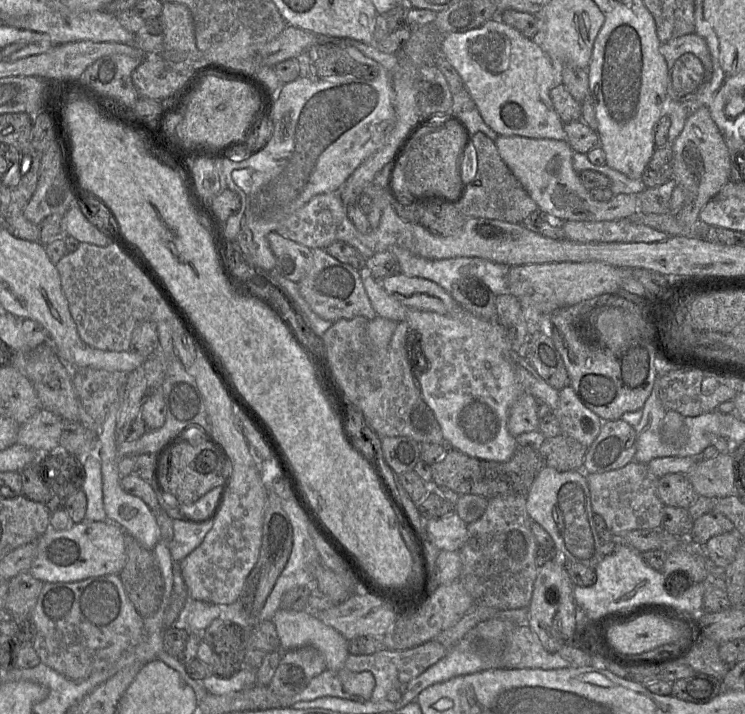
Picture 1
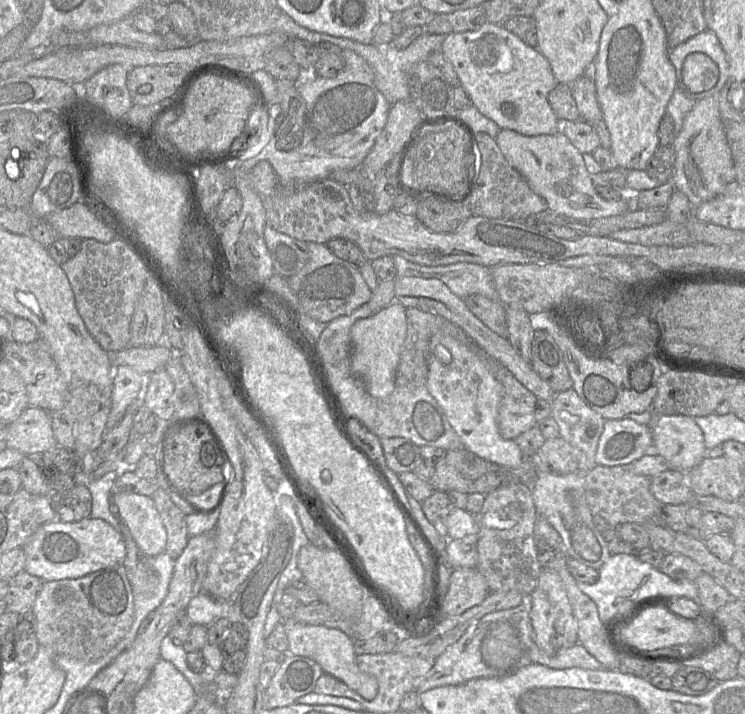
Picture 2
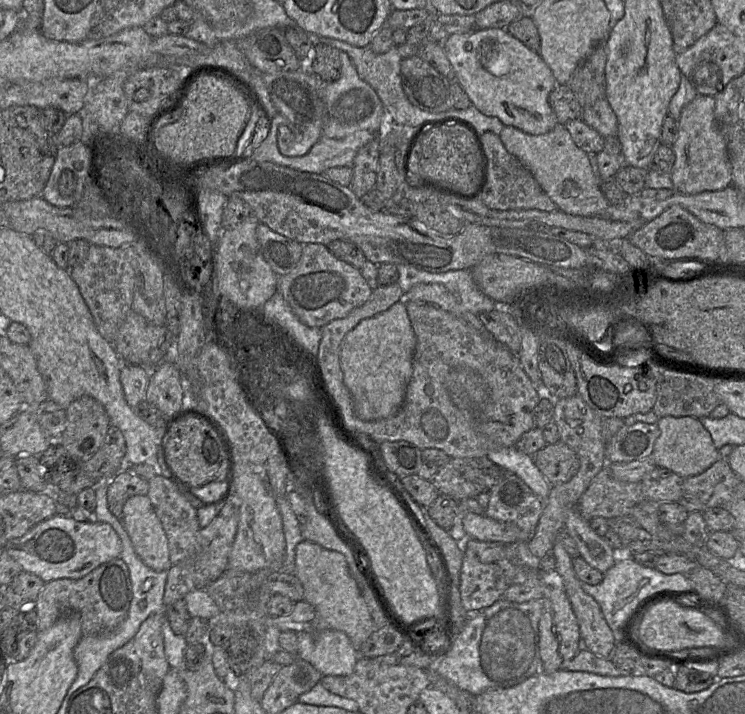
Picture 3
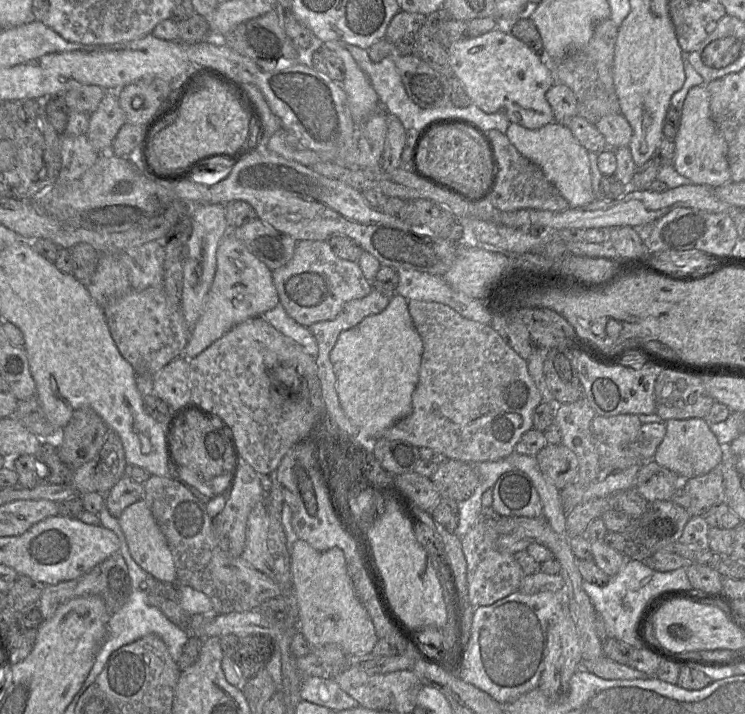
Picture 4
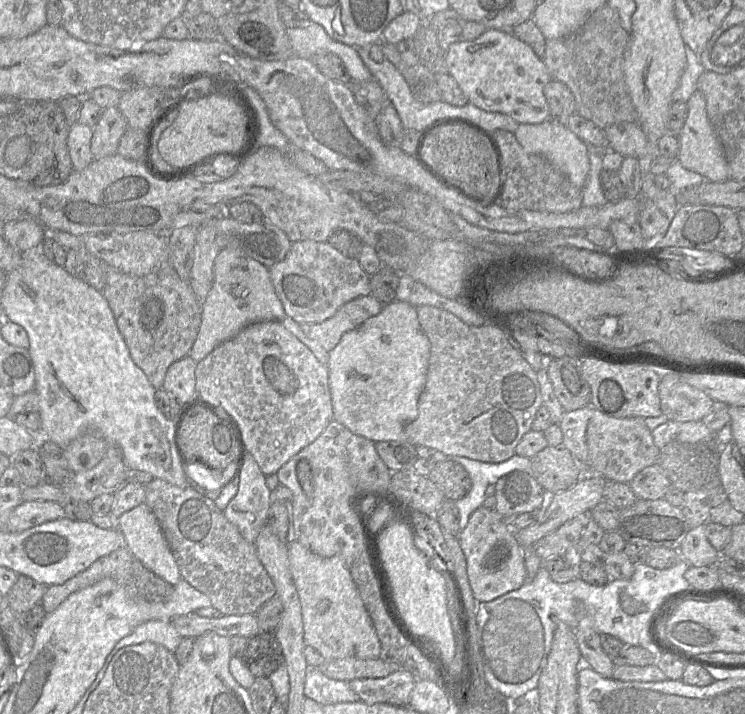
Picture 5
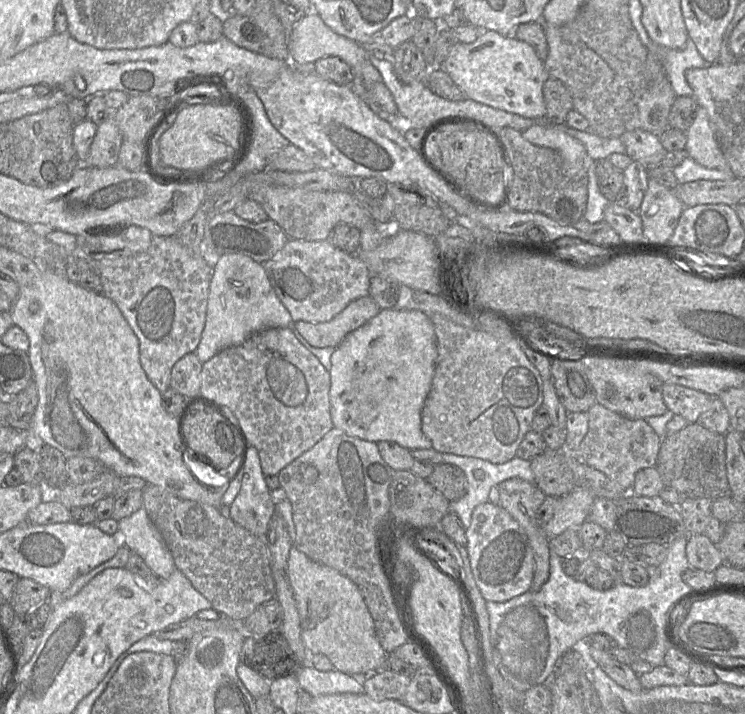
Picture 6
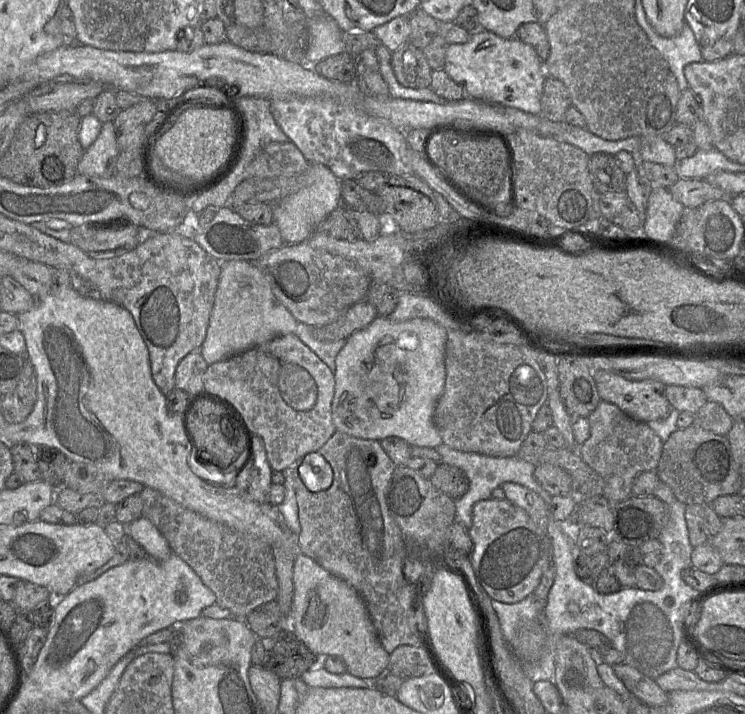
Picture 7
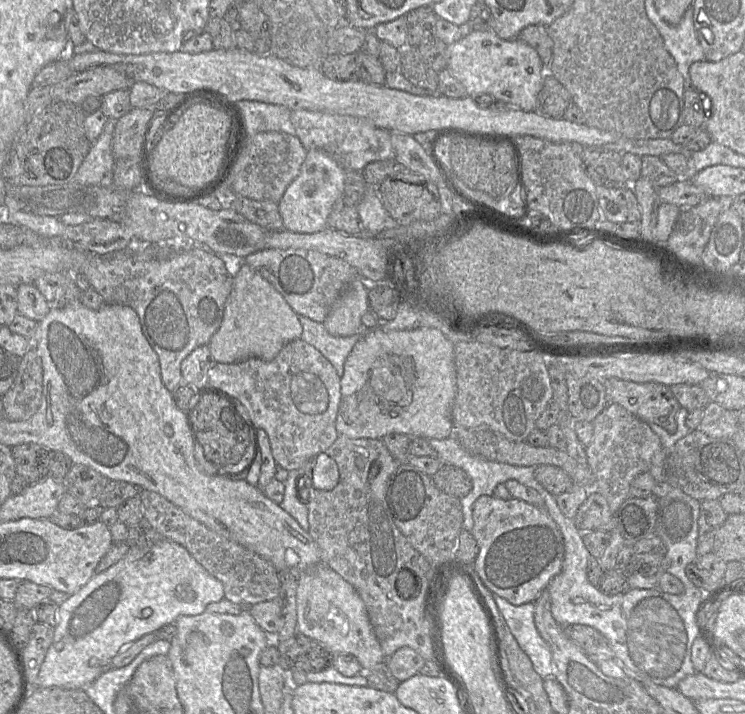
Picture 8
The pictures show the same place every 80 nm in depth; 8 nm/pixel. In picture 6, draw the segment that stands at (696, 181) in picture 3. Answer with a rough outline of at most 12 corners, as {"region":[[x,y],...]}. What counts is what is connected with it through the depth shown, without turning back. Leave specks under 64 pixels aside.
{"region":[[705,108],[686,131],[688,157],[708,169],[728,163]]}

